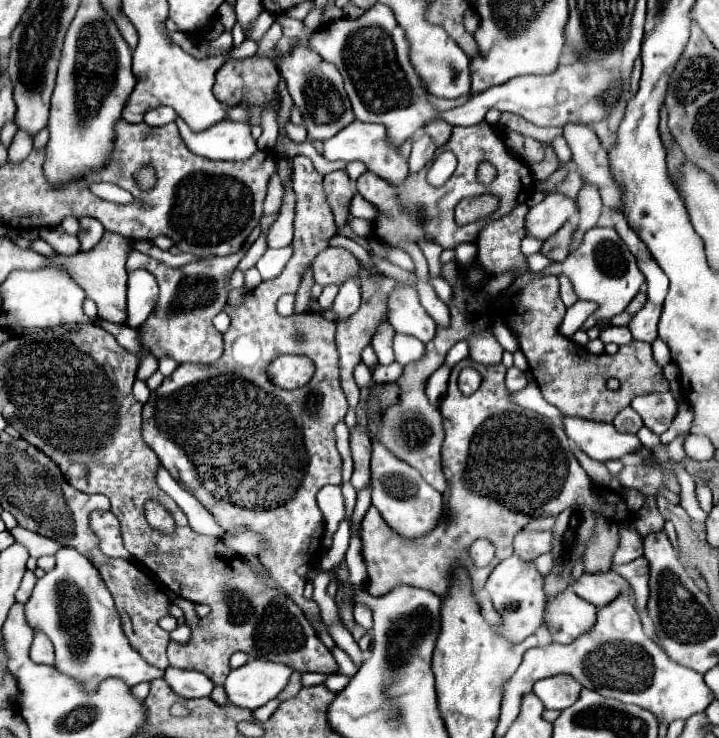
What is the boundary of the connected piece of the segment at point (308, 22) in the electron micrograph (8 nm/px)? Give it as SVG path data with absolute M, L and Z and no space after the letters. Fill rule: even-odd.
M313 8L313 10L307 14L307 18L305 18L303 22L305 22L305 26L307 26L311 32L315 32L315 30L321 26L321 16L323 16L323 10Z

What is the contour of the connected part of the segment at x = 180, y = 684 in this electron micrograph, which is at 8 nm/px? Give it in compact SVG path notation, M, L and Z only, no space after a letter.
M167 668L165 670L165 682L183 698L201 698L209 696L213 690L213 682L205 678L205 674L195 670L179 670L179 668Z

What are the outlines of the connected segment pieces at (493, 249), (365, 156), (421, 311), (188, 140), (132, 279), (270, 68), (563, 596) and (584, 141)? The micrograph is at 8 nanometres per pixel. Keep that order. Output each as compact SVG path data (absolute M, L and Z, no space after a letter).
M519 204L503 218L491 220L481 228L477 262L487 274L499 274L503 270L521 270L519 274L525 272L525 256L519 246L525 236L523 218L527 210L527 204Z
M359 120L351 122L341 132L337 132L333 138L329 138L329 140L323 142L323 156L327 160L343 160L343 162L361 160L367 166L371 166L371 172L373 174L377 174L379 178L391 182L393 186L403 184L405 178L409 176L407 160L397 154L397 148L391 148L387 144L385 126L381 126L381 124L365 124L365 122L359 122Z
M397 286L389 296L387 320L395 332L409 334L427 344L435 336L435 322L419 302L419 294L411 286Z
M177 118L175 124L179 128L179 134L185 146L197 156L203 156L209 160L243 162L257 152L257 144L251 136L249 124L225 120L203 132L193 132L181 118Z
M135 270L129 274L127 282L127 314L129 326L139 328L147 316L153 312L159 298L159 286L151 272Z
M249 56L249 58L229 58L215 76L215 86L213 86L213 94L217 96L219 102L223 102L225 106L239 106L239 104L247 104L247 106L271 106L277 102L277 92L279 92L279 72L273 64L271 58L263 58L263 56Z
M563 590L547 600L543 626L549 630L553 642L569 644L593 626L595 612L597 608L593 608L593 604L585 602L571 590Z
M565 126L563 136L573 152L573 164L583 182L597 186L605 208L621 210L621 186L613 180L609 154L601 146L597 134L587 126Z

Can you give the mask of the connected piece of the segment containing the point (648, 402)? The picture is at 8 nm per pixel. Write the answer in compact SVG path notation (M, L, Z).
M651 392L637 396L633 398L631 406L643 418L643 424L655 434L663 434L677 414L677 402L671 392Z

